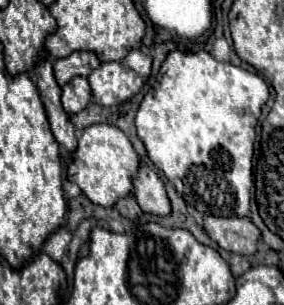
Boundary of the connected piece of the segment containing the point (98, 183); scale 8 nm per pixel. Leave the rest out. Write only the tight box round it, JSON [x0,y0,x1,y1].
[65,124,137,208]

